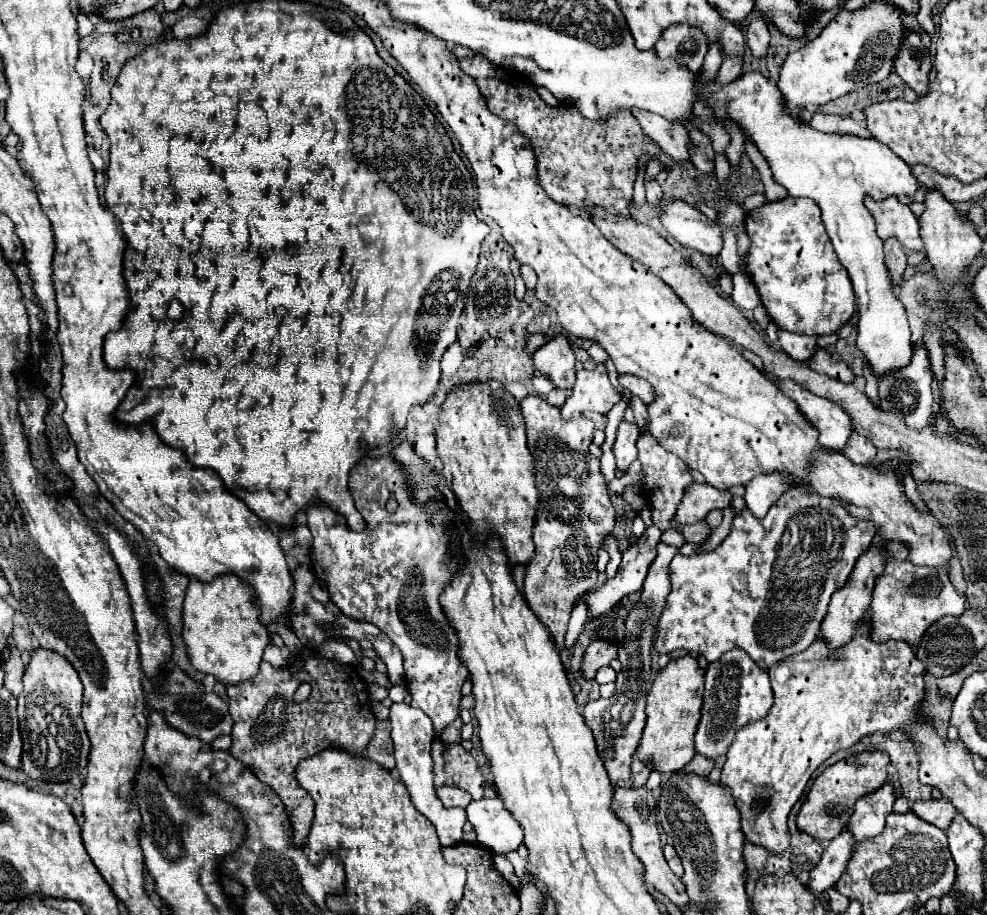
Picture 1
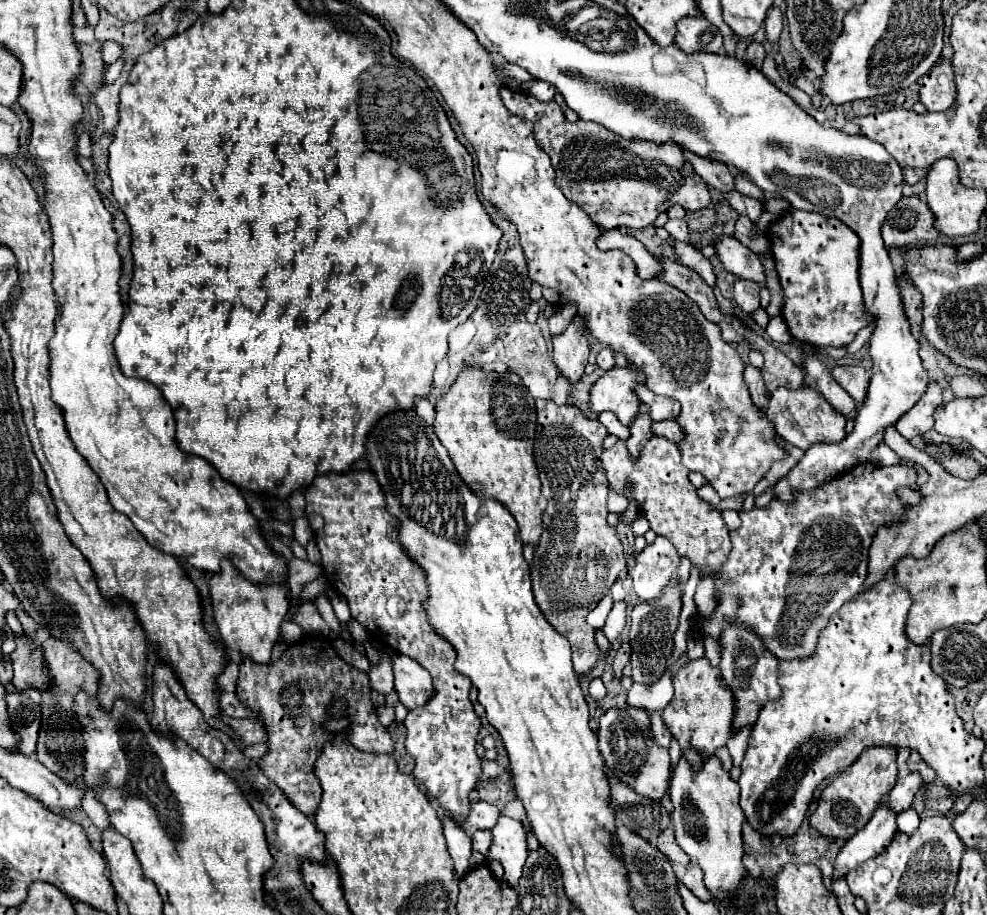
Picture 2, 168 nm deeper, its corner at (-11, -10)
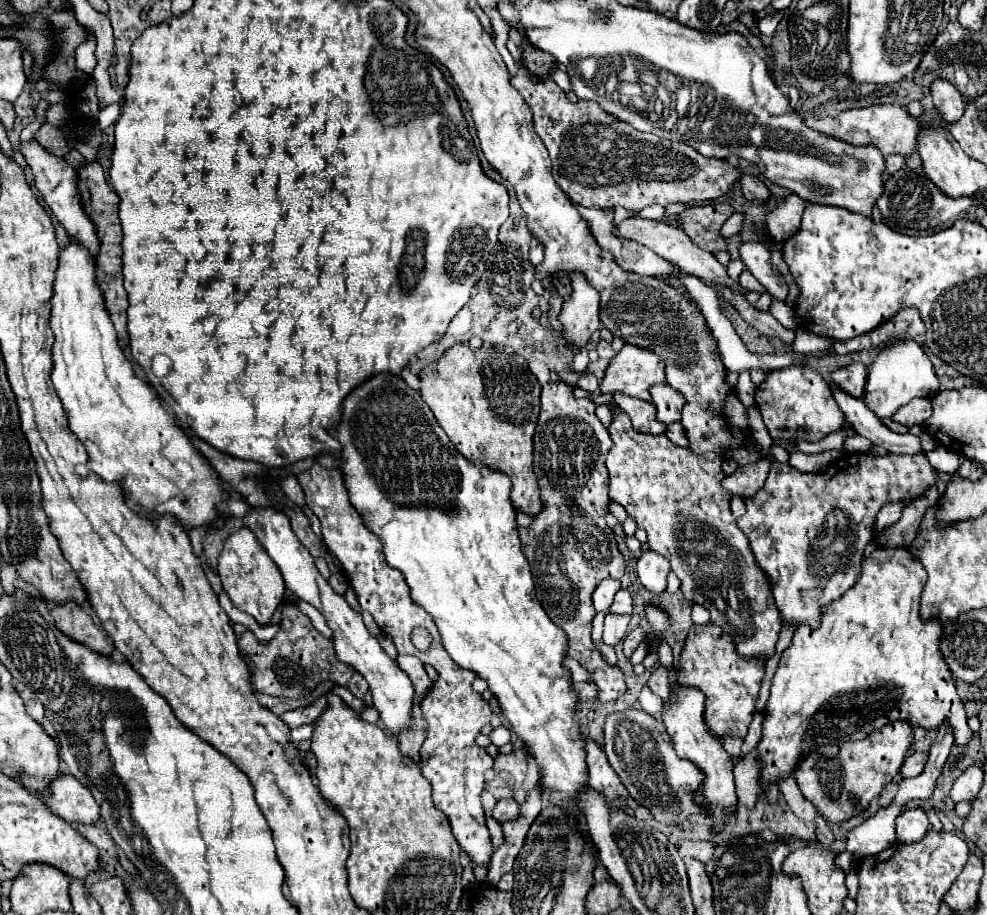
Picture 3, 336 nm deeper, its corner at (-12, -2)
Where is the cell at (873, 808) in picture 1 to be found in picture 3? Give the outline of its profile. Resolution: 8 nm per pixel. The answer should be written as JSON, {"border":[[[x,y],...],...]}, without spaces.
{"border":[[[921,751],[911,753],[911,755],[905,759],[903,767],[901,767],[903,777],[917,777],[917,775],[923,771],[925,763],[927,763],[927,753],[921,753]]]}

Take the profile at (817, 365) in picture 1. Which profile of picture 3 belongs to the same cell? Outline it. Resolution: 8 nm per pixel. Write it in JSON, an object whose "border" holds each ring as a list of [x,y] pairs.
{"border":[[[853,363],[849,367],[831,373],[831,383],[857,399],[863,399],[865,395],[865,379],[867,379],[867,369],[863,363]]]}

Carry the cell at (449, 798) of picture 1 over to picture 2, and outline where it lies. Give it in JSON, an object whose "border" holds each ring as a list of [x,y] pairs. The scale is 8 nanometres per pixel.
{"border":[[[474,801],[474,803],[470,803],[470,813],[466,817],[466,823],[476,829],[492,829],[498,815],[500,815],[498,807],[488,805],[484,801]]]}

